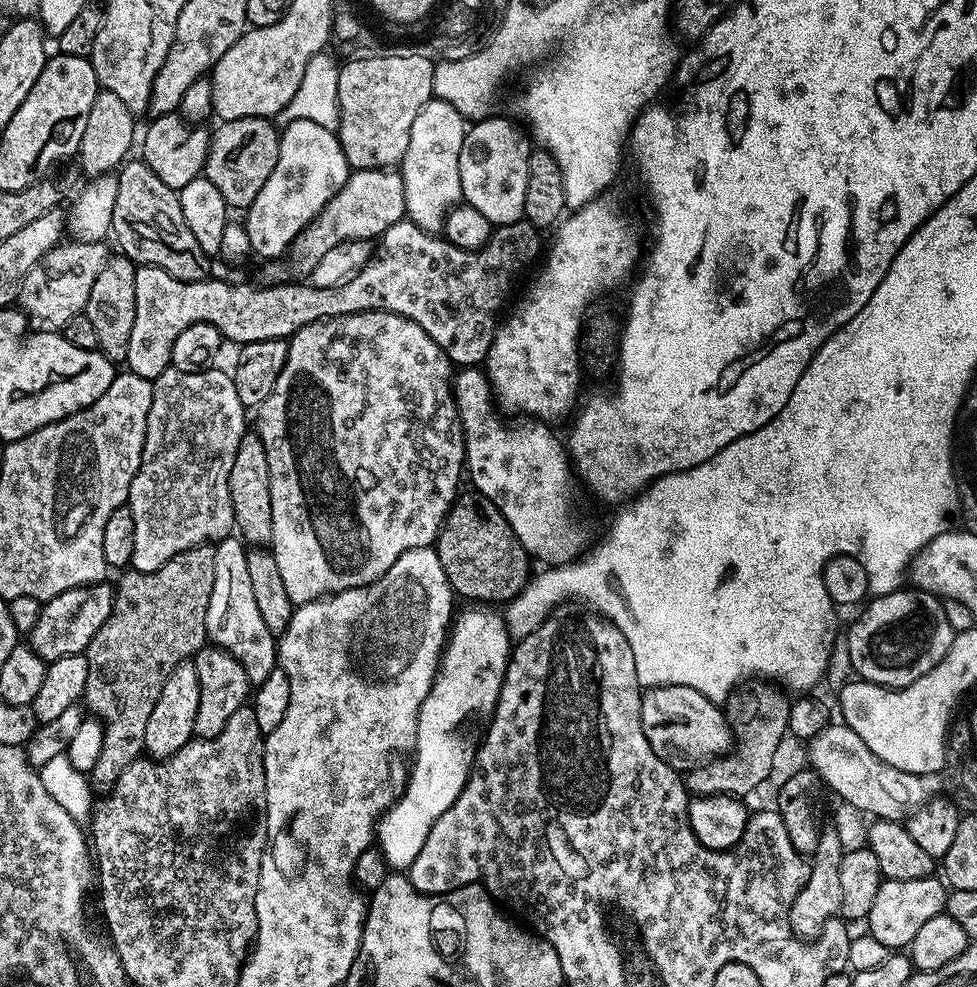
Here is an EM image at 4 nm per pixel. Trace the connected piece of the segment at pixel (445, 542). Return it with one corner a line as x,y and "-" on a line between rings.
464,490
457,495
456,503
448,509
444,525
436,536
434,547
453,593
472,600
468,602
500,606
514,599
528,585
530,557
527,550
522,542
518,542
510,522
506,522
498,506
481,492

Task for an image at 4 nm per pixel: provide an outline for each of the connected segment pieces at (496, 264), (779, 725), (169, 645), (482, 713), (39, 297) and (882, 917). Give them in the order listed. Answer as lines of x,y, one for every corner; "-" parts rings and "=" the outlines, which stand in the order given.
405,218
398,221
394,226
390,226
390,230
378,237
375,241
372,256
366,262
366,266
362,266
362,270
358,270
358,274
354,274
354,278
350,278
346,282
342,282
338,286
326,286
325,288
315,288
314,285
307,282
285,282
282,284
268,284
264,288
251,288
248,284
227,284
224,280
215,280
209,278
206,280
179,280
170,274
166,274
166,270
161,268
149,268
140,266
136,269
136,309
134,310
134,330
130,330
130,350
126,361
127,371
138,374
142,378
154,381
172,362
172,351
174,350
174,338
178,338
178,334
182,334
182,330
186,330
186,326
194,326
195,324
212,324
219,330
221,337
225,341
233,340
236,346
243,346
250,342
262,342
263,340
283,340
291,338
298,330
302,330
302,326
310,326
319,320
329,320
335,316
345,316
346,314
358,314
359,312
389,312
390,314
398,314
410,318
410,322
418,322
418,326
422,326
422,330
426,330
426,334
430,334
430,338
434,338
434,342
438,342
438,346
442,346
442,350
447,354
448,359
456,366
480,366
487,361
488,351
494,342
494,334
502,320
502,313
505,311
504,303
508,300
508,295
512,292
512,287
520,280
520,275
527,270
532,264
532,259
536,255
539,257
542,252
542,244
540,248
541,233
531,222
526,219
515,220
513,224
501,224
493,231
491,238
484,243
478,250
462,250
458,246
454,246
449,240
441,238
439,235
424,232
420,227
411,220
=
748,682
736,689
726,701
728,725
732,727
734,747
727,754
713,758
698,768
692,768
683,777
684,786
693,797
698,796
735,796
748,798
748,795
767,778
776,764
776,755
780,752
780,743
789,735
788,709
789,697
784,697
781,689
772,682
=
211,543
199,544
190,550
180,552
153,572
128,570
123,573
120,585
115,585
116,597
110,610
110,618
102,622
102,630
94,634
86,653
88,673
82,704
95,719
104,725
102,754
90,774
90,780
97,789
111,789
117,778
133,762
141,759
146,738
146,722
154,711
154,702
162,694
166,678
179,664
191,661
208,640
206,610
210,606
210,594
214,590
214,554
=
472,606
469,612
464,612
455,617
454,623
451,625
448,633
448,639
444,645
444,651
440,657
440,667
432,683
430,694
426,694
426,702
422,702
420,713
418,714
418,730
416,731
416,746
412,764
410,760
410,775
407,777
404,790
400,794
399,800
380,817
380,822
376,826
375,843
378,845
378,851
384,857
384,861
388,863
389,869
406,870
414,862
414,858
418,858
418,854
422,850
422,846
426,842
426,838
430,834
430,830
434,826
434,822
438,822
438,818
442,818
442,814
446,814
446,810
450,810
450,806
454,806
454,802
458,798
458,794
462,794
462,790
466,786
468,776
472,772
472,765
476,762
476,749
480,746
482,736
482,722
487,721
491,717
500,691
502,690
502,682
504,681
504,672
508,669
510,659
510,637
508,635
508,627
504,624
504,617
499,611
489,610
484,606
=
75,238
69,241
69,244
61,242
51,248
20,283
19,307
33,321
48,320
47,327
52,330
63,329
64,324
70,322
70,318
83,313
90,298
90,286
94,286
94,278
98,278
99,271
102,266
106,266
110,255
107,243
84,242
=
935,875
926,878
910,878
910,882
881,879
874,906
866,921
867,935
878,938
889,950
904,950
912,943
914,934
929,918
941,915
948,902
949,889
943,879

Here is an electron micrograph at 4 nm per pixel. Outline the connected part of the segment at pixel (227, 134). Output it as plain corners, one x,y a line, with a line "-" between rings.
238,118
237,120
221,120
211,129
208,142
208,153
202,175
214,182
214,186
222,194
229,209
247,210
254,198
258,198
258,190
270,178
274,166
278,163
278,146
280,132
271,119

